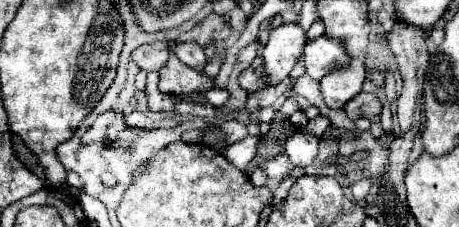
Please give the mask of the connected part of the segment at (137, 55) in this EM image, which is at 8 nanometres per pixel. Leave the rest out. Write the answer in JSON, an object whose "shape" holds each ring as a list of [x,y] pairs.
{"shape":[[[153,41],[153,43],[137,47],[131,53],[131,59],[135,61],[135,65],[141,71],[149,73],[149,71],[161,71],[161,67],[165,65],[169,53],[171,53],[169,41]]]}

